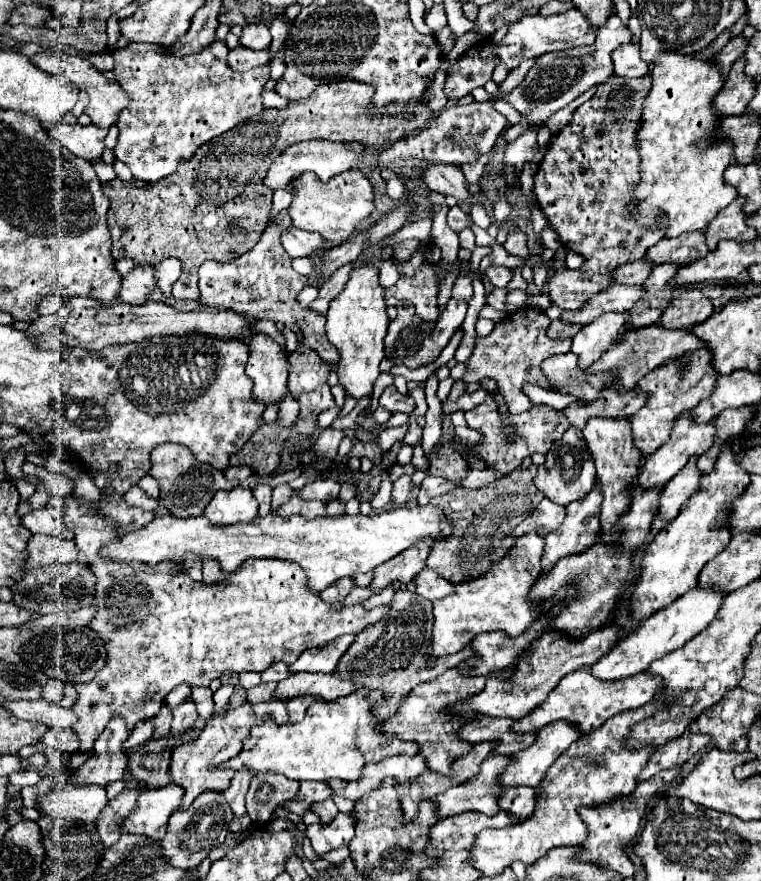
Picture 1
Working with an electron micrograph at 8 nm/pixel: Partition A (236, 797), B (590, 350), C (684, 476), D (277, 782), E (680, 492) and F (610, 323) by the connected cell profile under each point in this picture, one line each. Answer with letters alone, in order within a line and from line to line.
A
B F
C E
D

